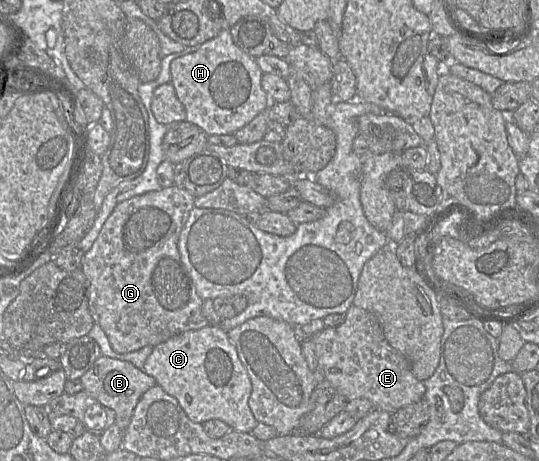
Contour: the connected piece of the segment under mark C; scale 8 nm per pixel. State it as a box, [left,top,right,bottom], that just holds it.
[143,326,258,433]

